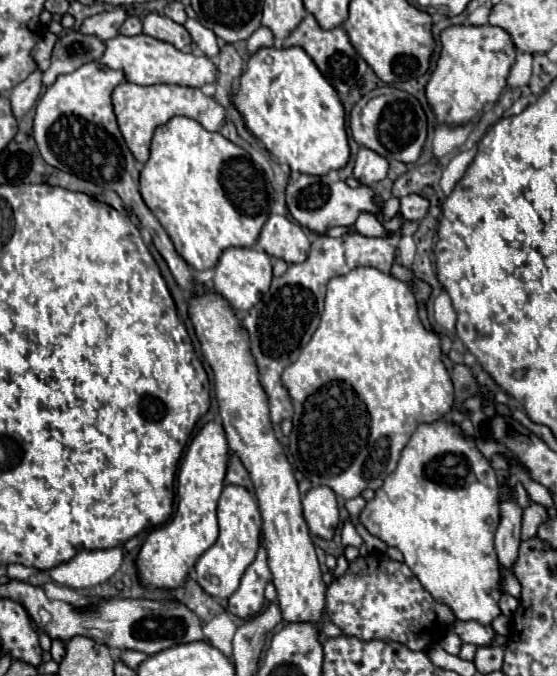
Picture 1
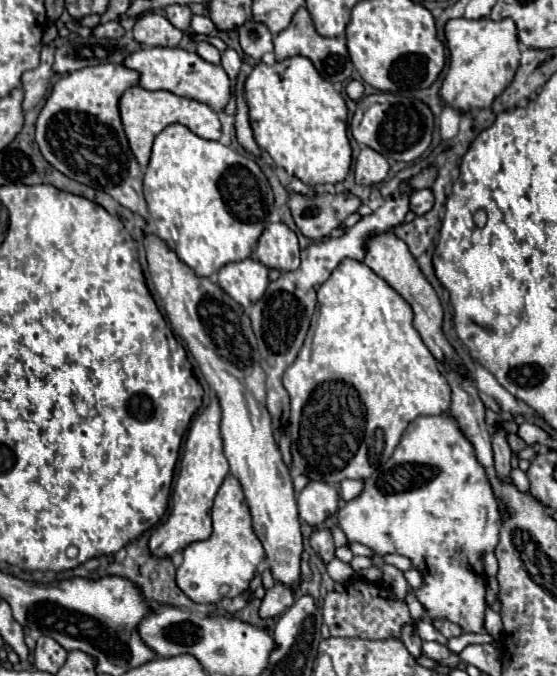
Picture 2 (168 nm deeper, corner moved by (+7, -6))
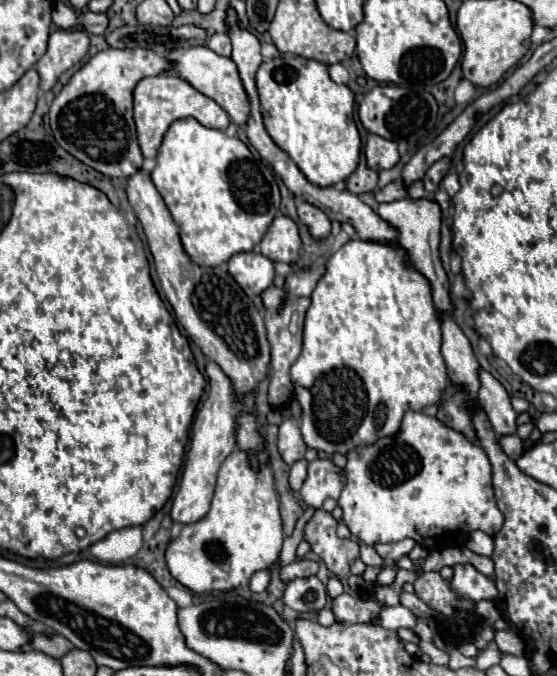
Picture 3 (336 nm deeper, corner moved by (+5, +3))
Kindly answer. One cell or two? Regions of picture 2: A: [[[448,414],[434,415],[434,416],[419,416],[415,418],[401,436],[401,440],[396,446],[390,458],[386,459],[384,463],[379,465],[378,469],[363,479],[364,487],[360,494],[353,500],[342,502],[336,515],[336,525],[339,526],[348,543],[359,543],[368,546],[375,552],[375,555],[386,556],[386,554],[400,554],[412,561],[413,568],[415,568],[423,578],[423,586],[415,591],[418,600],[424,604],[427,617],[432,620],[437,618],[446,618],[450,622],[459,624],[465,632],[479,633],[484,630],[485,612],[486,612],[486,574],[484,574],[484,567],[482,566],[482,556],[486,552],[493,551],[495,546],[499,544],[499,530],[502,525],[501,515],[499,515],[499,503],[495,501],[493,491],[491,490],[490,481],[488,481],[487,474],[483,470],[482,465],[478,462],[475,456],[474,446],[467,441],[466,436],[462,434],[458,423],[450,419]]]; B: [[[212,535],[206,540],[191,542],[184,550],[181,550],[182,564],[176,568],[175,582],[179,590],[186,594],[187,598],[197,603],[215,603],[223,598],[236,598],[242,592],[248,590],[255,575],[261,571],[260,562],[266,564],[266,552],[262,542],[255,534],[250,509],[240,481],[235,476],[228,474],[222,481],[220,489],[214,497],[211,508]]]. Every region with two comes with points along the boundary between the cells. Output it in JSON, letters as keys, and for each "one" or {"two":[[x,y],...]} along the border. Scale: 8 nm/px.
{"A":"one","B":"one"}

